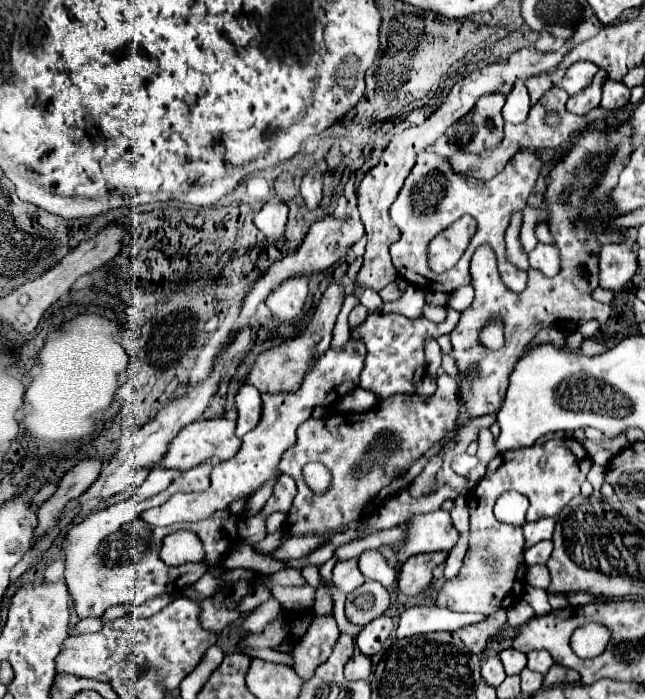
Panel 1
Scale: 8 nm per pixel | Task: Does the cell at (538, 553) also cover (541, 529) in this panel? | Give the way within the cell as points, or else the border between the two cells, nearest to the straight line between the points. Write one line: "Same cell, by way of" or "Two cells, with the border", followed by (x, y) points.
Two cells, with the border (526, 549), (529, 549), (536, 542), (541, 542), (541, 540), (552, 539)

